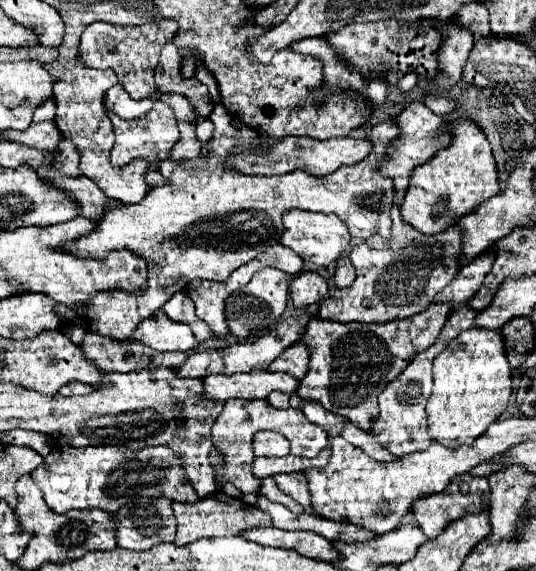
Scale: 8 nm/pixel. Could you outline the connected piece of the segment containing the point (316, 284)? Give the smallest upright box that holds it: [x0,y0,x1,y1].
[289,271,327,307]

